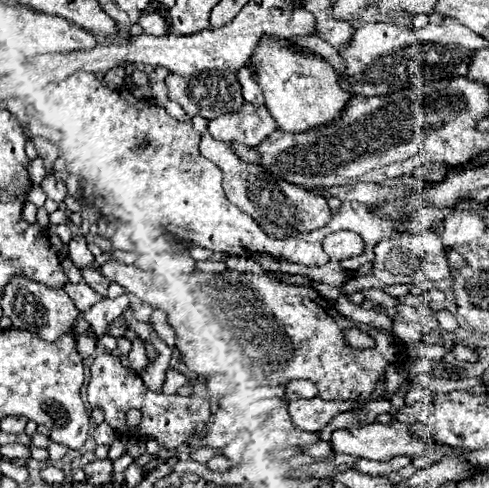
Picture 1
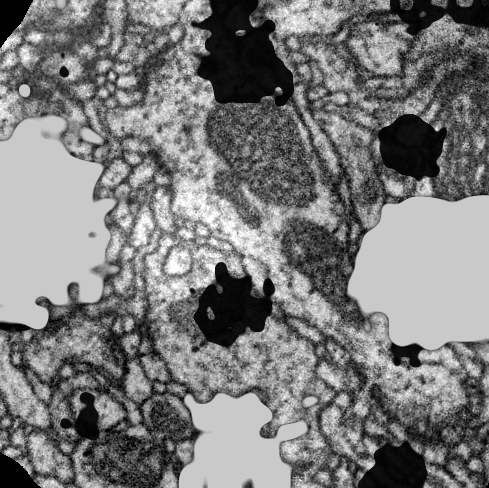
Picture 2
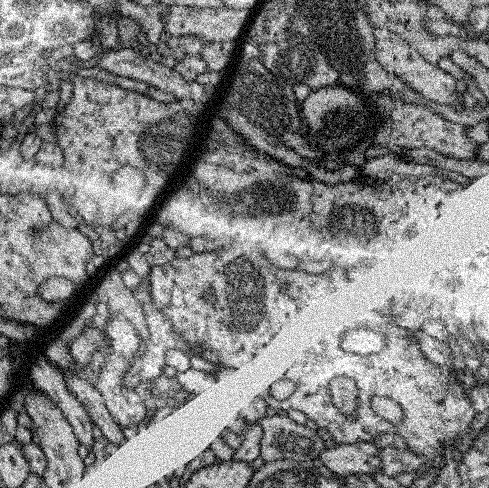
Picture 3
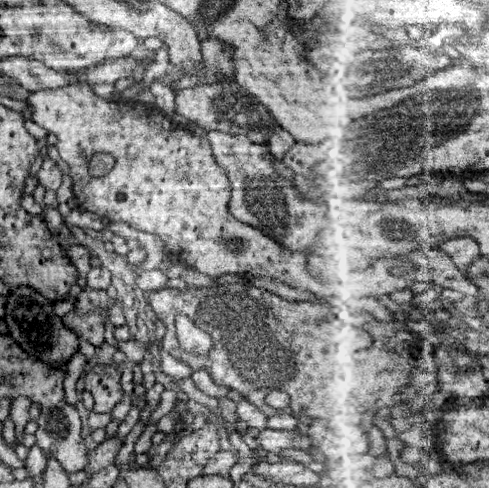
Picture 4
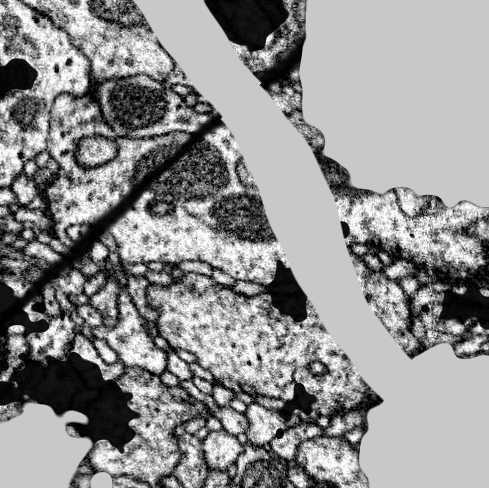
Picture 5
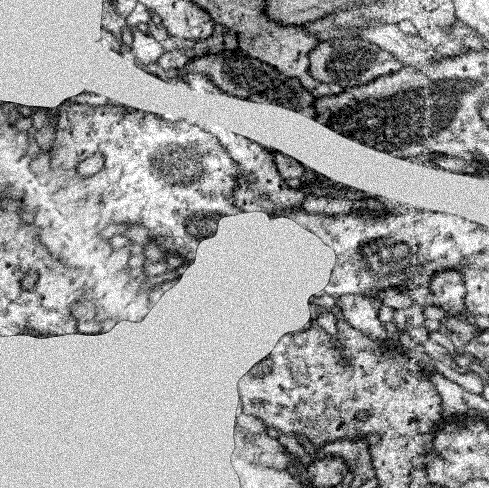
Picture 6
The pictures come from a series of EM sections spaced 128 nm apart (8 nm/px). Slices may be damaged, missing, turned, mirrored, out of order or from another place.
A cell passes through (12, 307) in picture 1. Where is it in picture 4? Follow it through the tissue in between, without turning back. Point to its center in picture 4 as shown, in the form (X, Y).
(31, 319)

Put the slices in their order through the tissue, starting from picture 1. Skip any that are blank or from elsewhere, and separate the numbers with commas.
1, 4, 6, 3, 2, 5

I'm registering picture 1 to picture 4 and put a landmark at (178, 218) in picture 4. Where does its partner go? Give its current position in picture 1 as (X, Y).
(170, 201)

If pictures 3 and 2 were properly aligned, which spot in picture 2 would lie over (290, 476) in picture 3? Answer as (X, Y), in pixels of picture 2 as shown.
(145, 449)

